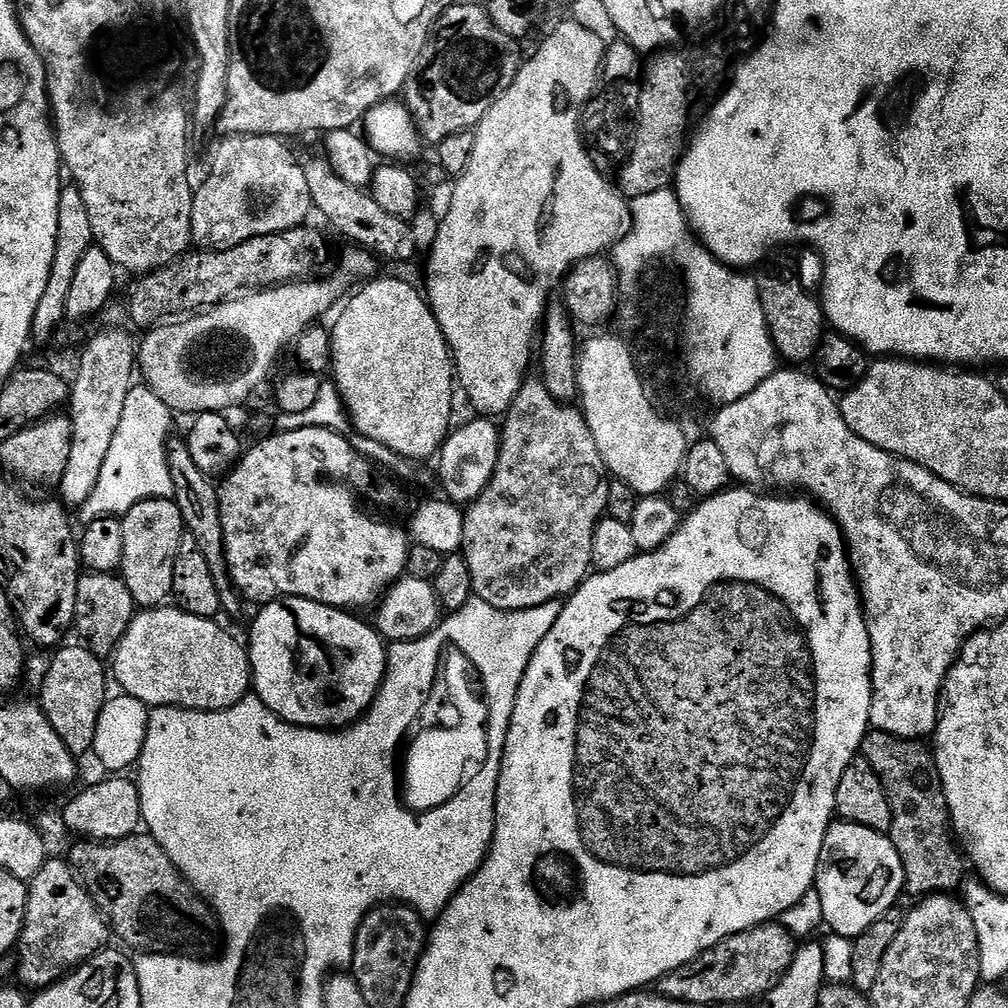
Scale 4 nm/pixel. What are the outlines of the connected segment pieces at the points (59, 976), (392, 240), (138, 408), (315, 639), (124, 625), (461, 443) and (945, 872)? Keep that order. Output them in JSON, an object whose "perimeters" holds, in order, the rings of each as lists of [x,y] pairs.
{"perimeters":[[[[49,858],[42,866],[42,870],[38,870],[38,874],[28,884],[26,922],[22,926],[22,938],[18,945],[15,979],[20,979],[19,983],[28,990],[46,989],[75,972],[91,956],[97,956],[105,951],[107,944],[104,943],[107,942],[108,936],[110,940],[108,921],[80,883],[71,863],[67,859]]],[[[323,155],[305,159],[303,165],[313,209],[317,213],[320,211],[348,242],[365,248],[377,257],[385,256],[388,260],[408,260],[412,255],[417,255],[418,249],[409,221],[394,218],[394,214],[386,214],[386,210],[382,210],[382,206],[378,206],[378,202],[374,202],[372,195],[365,189],[344,182]]],[[[133,386],[130,394],[126,394],[126,407],[122,410],[122,418],[118,421],[118,431],[114,433],[114,443],[106,454],[106,462],[102,462],[102,475],[98,477],[98,486],[94,486],[94,494],[79,509],[81,521],[98,520],[101,516],[123,517],[124,513],[143,500],[166,500],[174,497],[174,482],[170,482],[168,469],[168,441],[172,428],[174,413],[172,409],[154,394],[147,386]]],[[[286,596],[278,600],[271,600],[269,604],[263,605],[260,612],[252,620],[252,633],[246,639],[248,650],[248,661],[252,667],[252,688],[254,695],[271,710],[275,716],[285,720],[288,724],[296,724],[300,728],[318,728],[321,730],[343,730],[356,723],[365,712],[371,708],[374,698],[380,693],[380,687],[384,681],[384,672],[388,668],[388,654],[385,641],[371,623],[363,624],[359,615],[342,608],[331,608],[329,604],[319,604],[306,598],[297,596]]],[[[89,571],[81,575],[78,582],[78,606],[74,628],[77,633],[80,631],[79,639],[83,647],[89,648],[95,656],[108,658],[115,653],[137,611],[138,606],[126,586],[123,575]]],[[[475,418],[460,429],[449,431],[448,439],[438,453],[438,484],[444,487],[443,495],[453,504],[467,506],[474,503],[490,486],[490,478],[494,478],[494,470],[498,466],[500,453],[500,428],[492,418]]],[[[872,730],[865,736],[862,745],[862,754],[870,762],[870,766],[874,766],[874,770],[886,790],[886,798],[890,802],[890,810],[892,811],[890,839],[904,863],[904,886],[907,895],[916,896],[912,898],[952,894],[966,880],[966,875],[964,876],[966,860],[953,836],[952,813],[948,810],[936,758],[933,749],[929,745],[927,748],[924,744],[927,743],[920,740],[898,738],[894,734]]]]}

